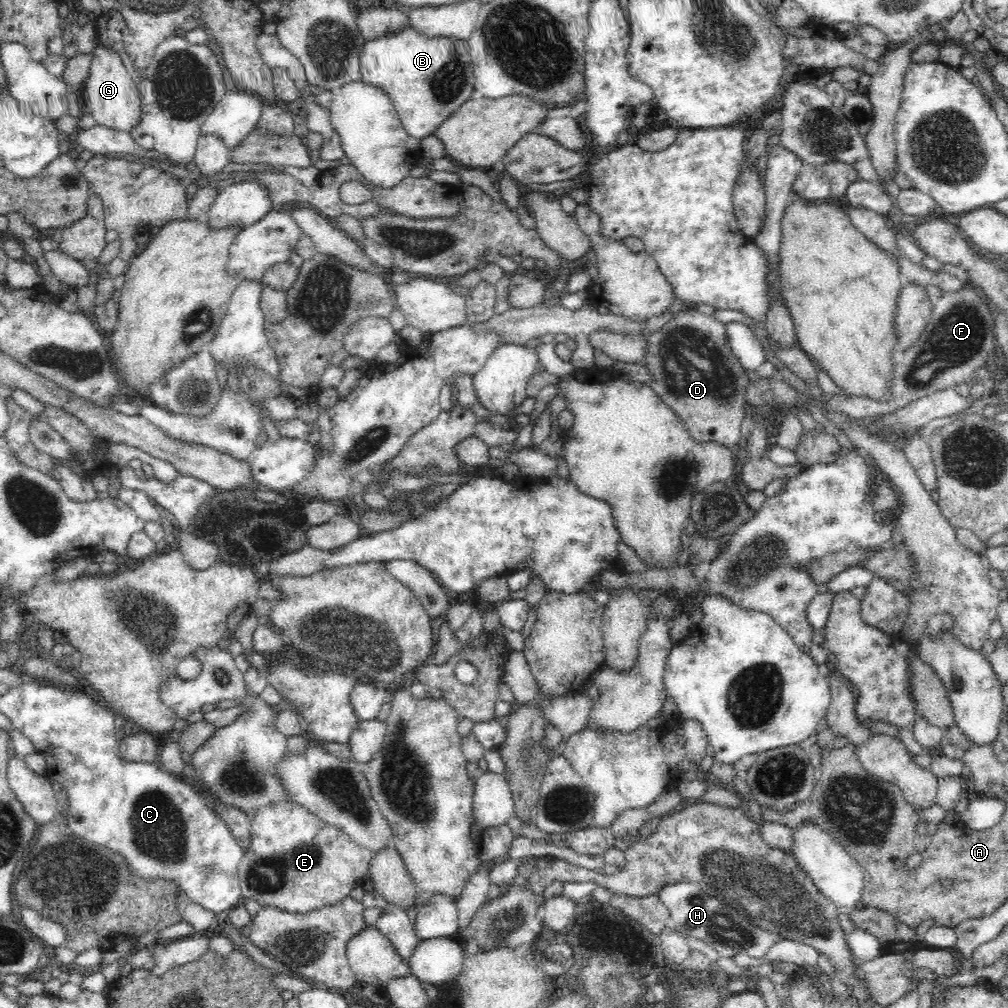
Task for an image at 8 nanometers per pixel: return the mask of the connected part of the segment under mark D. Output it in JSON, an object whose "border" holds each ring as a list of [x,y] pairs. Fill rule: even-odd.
{"border":[[[695,307],[676,310],[676,314],[660,329],[654,331],[649,339],[646,366],[650,368],[654,380],[650,387],[659,398],[684,423],[687,434],[699,443],[717,443],[728,448],[740,448],[742,435],[740,426],[745,418],[746,401],[744,395],[753,379],[732,353],[726,339],[726,325],[717,321],[713,315],[706,315]]]}

